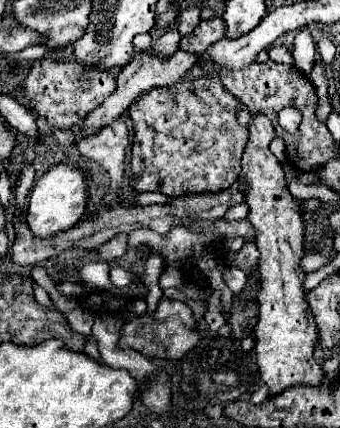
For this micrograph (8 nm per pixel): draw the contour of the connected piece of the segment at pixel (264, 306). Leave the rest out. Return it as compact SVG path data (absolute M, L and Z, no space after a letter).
M256 114L250 120L250 138L242 156L242 172L238 184L246 186L246 202L250 206L248 220L256 230L256 246L260 250L260 276L262 290L258 294L260 320L256 324L256 348L260 376L276 396L292 386L320 386L324 372L316 364L312 352L318 342L316 322L304 300L302 288L304 274L300 270L300 258L304 256L304 222L298 212L298 202L286 188L286 176L270 152L268 144L274 140L274 126L264 114Z

